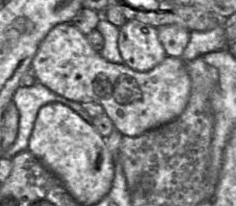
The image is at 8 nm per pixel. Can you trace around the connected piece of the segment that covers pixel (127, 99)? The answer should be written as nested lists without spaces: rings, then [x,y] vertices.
[[[72,23],[57,24],[49,31],[38,47],[31,68],[37,82],[52,92],[78,103],[89,101],[99,103],[112,121],[115,130],[128,137],[139,136],[178,118],[185,110],[191,93],[191,78],[182,58],[166,56],[152,70],[138,72],[124,63],[116,64],[107,61],[91,47],[86,36]]]

